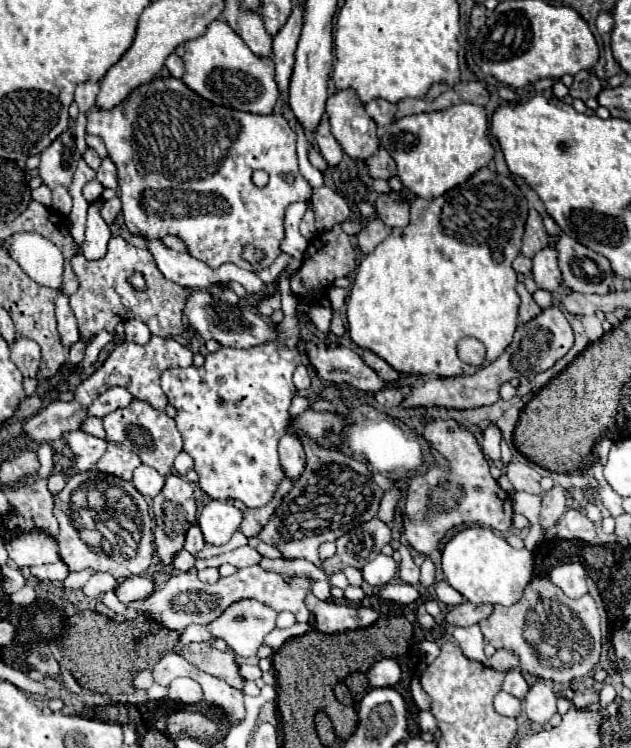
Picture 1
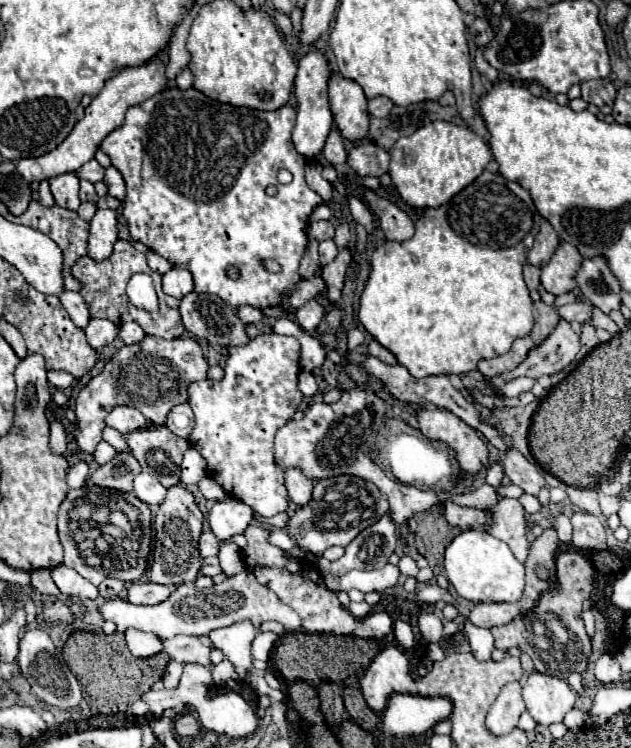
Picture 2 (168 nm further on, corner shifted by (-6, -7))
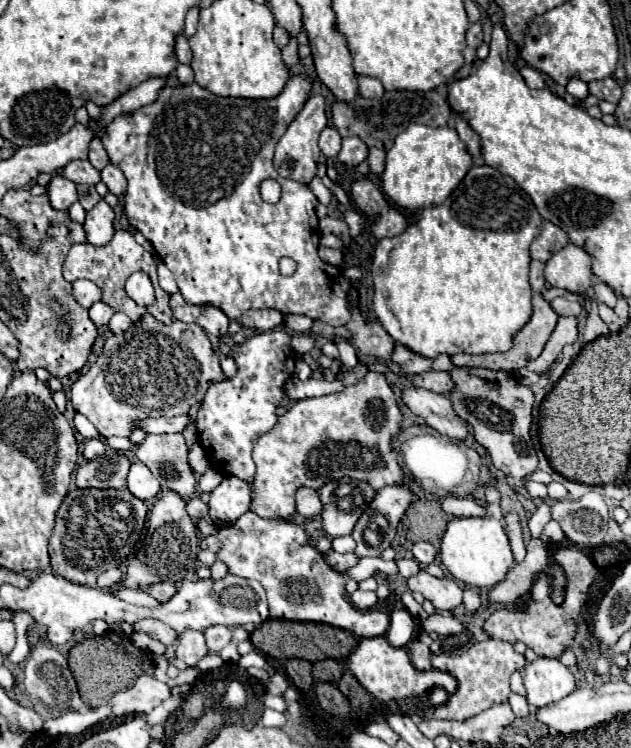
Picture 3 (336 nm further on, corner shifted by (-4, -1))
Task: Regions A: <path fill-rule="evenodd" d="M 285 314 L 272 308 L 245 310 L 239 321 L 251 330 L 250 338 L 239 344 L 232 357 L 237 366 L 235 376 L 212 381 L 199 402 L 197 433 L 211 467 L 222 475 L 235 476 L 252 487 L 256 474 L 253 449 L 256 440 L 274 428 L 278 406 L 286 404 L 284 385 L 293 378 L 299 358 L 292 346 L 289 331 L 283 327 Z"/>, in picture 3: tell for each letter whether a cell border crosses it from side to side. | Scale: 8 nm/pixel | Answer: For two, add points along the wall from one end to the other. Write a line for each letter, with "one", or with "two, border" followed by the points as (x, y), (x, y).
A: two, border (282, 327), (276, 326), (264, 331), (252, 331)

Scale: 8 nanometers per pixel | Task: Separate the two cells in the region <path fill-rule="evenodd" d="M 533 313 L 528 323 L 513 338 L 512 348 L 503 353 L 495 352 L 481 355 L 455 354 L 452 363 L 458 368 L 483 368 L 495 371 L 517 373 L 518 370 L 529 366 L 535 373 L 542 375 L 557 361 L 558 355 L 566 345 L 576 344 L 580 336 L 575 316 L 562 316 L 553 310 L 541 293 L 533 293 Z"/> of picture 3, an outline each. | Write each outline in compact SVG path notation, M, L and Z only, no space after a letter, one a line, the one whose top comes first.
M533 293L532 305L532 317L530 317L524 328L516 334L516 337L513 338L513 345L510 350L504 351L503 353L495 352L481 355L455 354L454 357L451 357L454 366L458 368L483 368L495 371L503 370L515 374L521 368L530 366L531 360L535 360L540 356L546 341L554 331L559 317L559 314L553 310L549 302L541 296L541 293Z
M575 316L558 317L554 331L546 341L540 356L531 360L530 369L535 374L542 375L545 373L557 361L562 348L566 345L576 344L579 336Z

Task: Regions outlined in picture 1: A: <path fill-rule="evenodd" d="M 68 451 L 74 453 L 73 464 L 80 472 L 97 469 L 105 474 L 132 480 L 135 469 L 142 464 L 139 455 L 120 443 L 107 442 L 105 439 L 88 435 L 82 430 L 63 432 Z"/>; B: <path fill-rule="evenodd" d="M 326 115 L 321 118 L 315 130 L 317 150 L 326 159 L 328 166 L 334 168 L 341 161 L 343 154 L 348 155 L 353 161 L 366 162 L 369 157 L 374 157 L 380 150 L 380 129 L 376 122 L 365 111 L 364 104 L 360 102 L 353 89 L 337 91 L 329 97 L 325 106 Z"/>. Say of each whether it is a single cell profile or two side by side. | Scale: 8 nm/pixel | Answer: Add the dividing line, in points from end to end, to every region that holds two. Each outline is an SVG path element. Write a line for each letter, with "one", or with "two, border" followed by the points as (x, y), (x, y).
A: two, border (108, 442), (104, 452), (94, 465), (96, 468)
B: two, border (326, 115), (331, 134), (343, 153)

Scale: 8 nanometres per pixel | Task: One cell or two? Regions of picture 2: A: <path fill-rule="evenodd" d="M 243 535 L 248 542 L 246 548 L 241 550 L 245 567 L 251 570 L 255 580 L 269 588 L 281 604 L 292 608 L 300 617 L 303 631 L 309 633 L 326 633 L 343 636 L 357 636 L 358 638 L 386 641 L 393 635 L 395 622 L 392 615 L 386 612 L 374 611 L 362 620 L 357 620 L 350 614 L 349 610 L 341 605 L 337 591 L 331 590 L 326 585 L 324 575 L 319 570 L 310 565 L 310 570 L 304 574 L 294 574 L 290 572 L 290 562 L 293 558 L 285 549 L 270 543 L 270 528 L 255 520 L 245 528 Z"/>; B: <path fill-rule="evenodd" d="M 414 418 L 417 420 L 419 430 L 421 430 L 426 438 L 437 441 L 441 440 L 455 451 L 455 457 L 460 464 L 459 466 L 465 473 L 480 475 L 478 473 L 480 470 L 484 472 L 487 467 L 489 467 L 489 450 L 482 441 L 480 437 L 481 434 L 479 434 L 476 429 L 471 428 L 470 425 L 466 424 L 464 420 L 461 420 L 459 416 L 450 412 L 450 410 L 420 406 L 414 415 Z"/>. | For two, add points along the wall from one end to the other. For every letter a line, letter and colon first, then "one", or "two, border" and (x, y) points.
A: one
B: one

